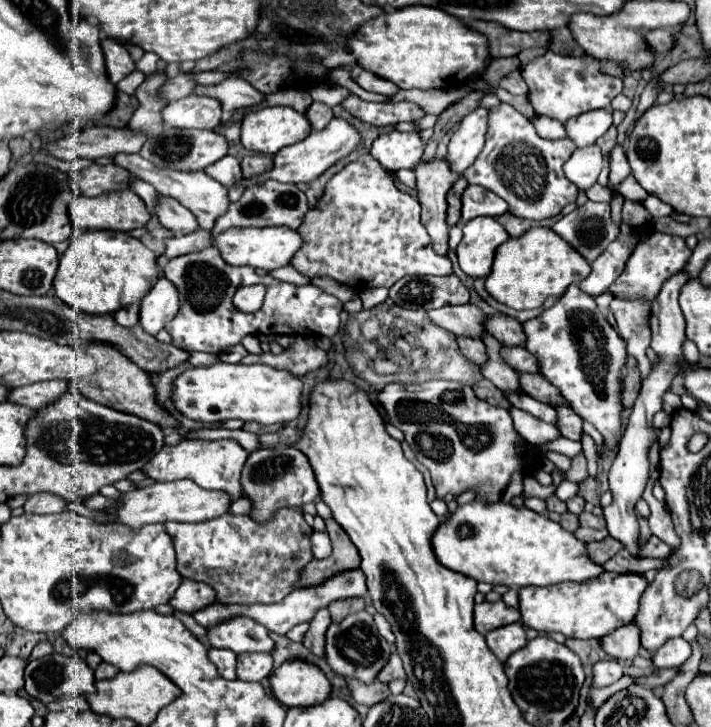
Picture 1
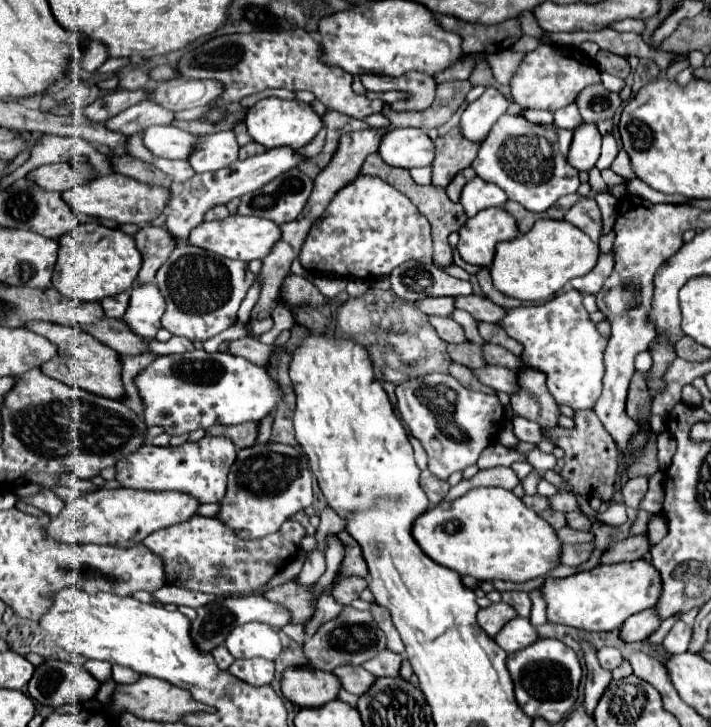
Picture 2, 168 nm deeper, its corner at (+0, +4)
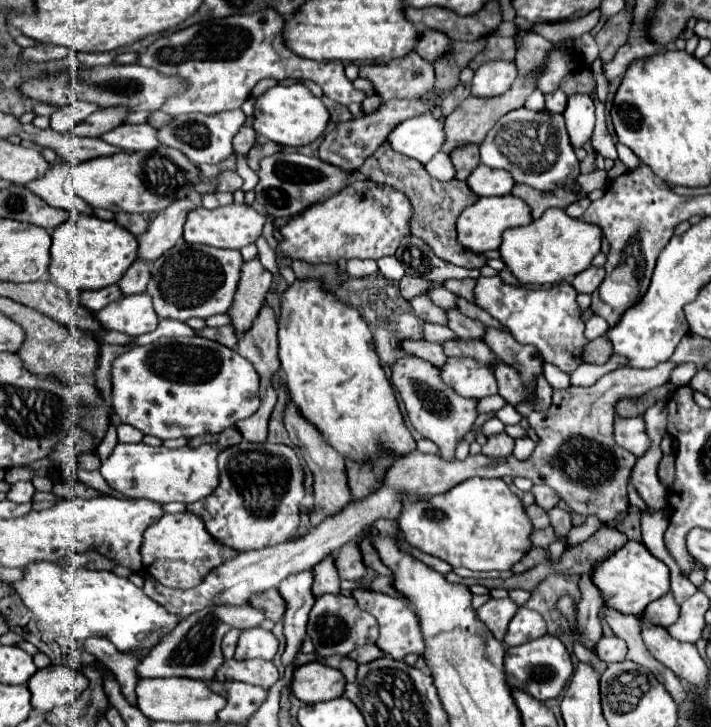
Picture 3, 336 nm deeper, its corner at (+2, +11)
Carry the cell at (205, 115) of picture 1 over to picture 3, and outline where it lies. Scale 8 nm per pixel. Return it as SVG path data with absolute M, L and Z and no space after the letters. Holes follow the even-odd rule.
M104 108L94 112L92 116L88 116L84 122L74 126L74 134L76 136L92 136L98 138L104 132L110 132L112 128L118 128L120 124L126 122L130 110L128 108Z

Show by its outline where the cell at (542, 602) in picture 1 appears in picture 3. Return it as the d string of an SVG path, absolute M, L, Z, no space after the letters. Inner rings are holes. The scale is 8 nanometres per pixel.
M630 540L626 546L614 552L610 558L602 560L598 568L592 570L592 582L596 584L596 588L600 588L604 604L612 604L612 608L616 608L618 612L640 616L640 612L650 602L670 590L670 570L662 560L654 558L642 542Z

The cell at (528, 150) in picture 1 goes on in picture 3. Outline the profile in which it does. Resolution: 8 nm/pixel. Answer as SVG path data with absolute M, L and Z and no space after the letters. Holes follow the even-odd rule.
M518 108L504 114L480 144L480 160L490 168L502 168L510 172L516 184L526 184L540 192L560 186L572 188L580 176L580 162L568 140L564 116L546 110L532 112Z

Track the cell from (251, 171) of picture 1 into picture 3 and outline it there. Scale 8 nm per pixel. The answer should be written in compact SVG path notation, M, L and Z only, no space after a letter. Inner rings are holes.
M242 128L236 138L234 138L234 150L242 156L246 156L250 152L250 148L254 146L256 142L256 132L252 128Z

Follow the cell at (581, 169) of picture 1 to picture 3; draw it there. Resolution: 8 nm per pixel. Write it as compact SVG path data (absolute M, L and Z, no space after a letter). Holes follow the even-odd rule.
M574 94L568 98L568 106L564 110L566 128L570 142L574 148L582 148L586 142L592 140L594 130L594 100L590 96Z

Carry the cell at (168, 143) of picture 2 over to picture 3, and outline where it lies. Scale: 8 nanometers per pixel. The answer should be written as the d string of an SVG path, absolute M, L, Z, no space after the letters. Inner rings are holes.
M122 124L122 126L106 132L100 138L126 152L138 152L138 150L152 152L160 146L158 128L154 128L150 124Z

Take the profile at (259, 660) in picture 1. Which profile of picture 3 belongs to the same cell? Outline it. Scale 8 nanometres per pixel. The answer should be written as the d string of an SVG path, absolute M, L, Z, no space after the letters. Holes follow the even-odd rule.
M224 660L224 664L216 672L218 680L240 680L248 684L256 684L262 688L270 688L278 678L278 670L270 660Z

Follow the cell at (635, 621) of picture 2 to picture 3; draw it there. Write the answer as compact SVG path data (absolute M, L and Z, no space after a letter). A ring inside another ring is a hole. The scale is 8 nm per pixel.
M668 592L668 594L664 594L662 598L650 602L648 608L642 612L640 618L642 618L642 620L648 620L650 624L656 624L656 626L664 626L664 628L666 628L666 626L670 626L670 624L676 622L678 612L680 612L680 608L678 608L678 604L674 602L672 592Z

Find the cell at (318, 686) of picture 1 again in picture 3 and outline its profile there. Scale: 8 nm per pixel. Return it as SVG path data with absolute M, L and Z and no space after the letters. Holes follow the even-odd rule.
M322 662L298 666L292 676L292 694L304 704L316 704L340 698L344 694L344 676Z

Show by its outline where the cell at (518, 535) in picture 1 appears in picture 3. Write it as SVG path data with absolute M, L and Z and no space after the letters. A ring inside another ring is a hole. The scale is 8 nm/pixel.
M472 478L464 480L444 496L432 496L428 500L414 502L404 500L404 508L398 516L398 526L410 546L438 556L454 568L464 566L470 570L512 570L512 566L532 550L530 536L534 532L534 526L518 496L514 496L508 484L504 484L504 480L500 478Z

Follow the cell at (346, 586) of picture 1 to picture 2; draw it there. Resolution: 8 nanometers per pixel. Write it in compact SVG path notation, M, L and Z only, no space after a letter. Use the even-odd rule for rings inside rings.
M246 595L246 597L230 597L230 599L218 599L214 603L208 603L204 607L198 607L198 617L192 621L190 627L190 637L194 641L194 647L198 647L198 651L202 653L212 653L218 645L222 645L226 641L226 637L230 635L230 631L238 625L244 623L266 623L270 627L284 627L290 623L290 613L282 607L278 607L276 603L270 603L268 599L262 599L262 595Z

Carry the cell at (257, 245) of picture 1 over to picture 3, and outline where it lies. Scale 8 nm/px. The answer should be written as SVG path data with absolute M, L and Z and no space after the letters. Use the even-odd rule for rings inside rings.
M228 204L222 208L206 210L206 208L194 208L188 214L188 220L184 224L184 240L190 244L208 244L214 248L244 248L248 244L254 244L264 230L266 216L258 210L254 210L248 204Z

